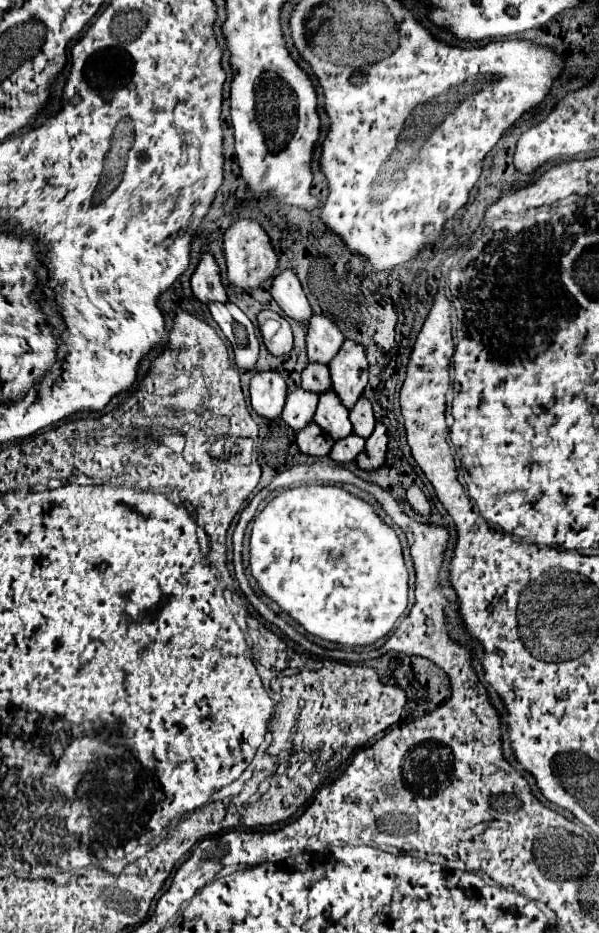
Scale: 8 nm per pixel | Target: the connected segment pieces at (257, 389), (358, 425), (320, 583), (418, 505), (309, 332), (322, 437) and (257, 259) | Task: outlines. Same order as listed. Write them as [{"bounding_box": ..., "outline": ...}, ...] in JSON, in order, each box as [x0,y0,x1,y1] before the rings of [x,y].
[{"bounding_box":[249,370,287,420],"outline":[[[273,370],[255,372],[249,386],[251,386],[249,390],[251,390],[253,410],[269,420],[279,418],[285,404],[285,396],[287,396],[287,386],[281,374]]]},{"bounding_box":[349,396,375,438],"outline":[[[361,396],[353,410],[349,410],[349,418],[351,418],[351,424],[353,424],[353,432],[359,434],[361,438],[369,438],[369,434],[373,432],[373,426],[375,426],[375,416],[373,416],[373,408],[371,408],[371,402]]]},{"bounding_box":[251,484,409,644],"outline":[[[311,484],[277,494],[253,520],[251,572],[271,600],[303,624],[309,634],[329,642],[373,644],[391,632],[407,608],[409,576],[395,530],[375,514],[369,502],[339,486]]]},{"bounding_box":[407,486,431,518],"outline":[[[411,486],[411,488],[407,488],[407,500],[411,502],[411,506],[421,514],[421,516],[425,516],[425,518],[429,518],[429,510],[431,510],[431,506],[429,506],[429,502],[427,502],[427,498],[425,498],[425,494],[421,492],[421,488],[417,488],[417,486]]]},{"bounding_box":[305,314,345,364],"outline":[[[313,314],[307,322],[305,342],[307,342],[307,356],[311,362],[329,364],[331,358],[339,352],[345,336],[337,328],[331,318],[321,314]]]},{"bounding_box":[295,422,335,456],"outline":[[[315,422],[305,426],[305,430],[299,430],[295,438],[297,438],[299,450],[311,456],[327,456],[331,446],[335,444],[333,438],[329,438],[329,434],[323,434],[323,430]]]},{"bounding_box":[223,220,277,290],"outline":[[[237,220],[235,224],[231,224],[223,236],[223,248],[227,258],[229,280],[245,290],[261,286],[267,278],[273,276],[273,270],[277,268],[277,254],[271,246],[271,240],[263,226],[255,220]]]}]

